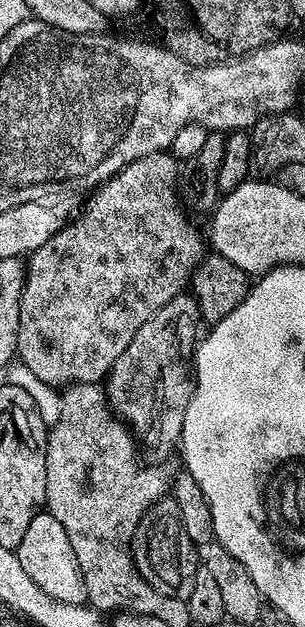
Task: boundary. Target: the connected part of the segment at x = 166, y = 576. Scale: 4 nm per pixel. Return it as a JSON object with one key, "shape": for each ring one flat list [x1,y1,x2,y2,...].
{"shape":[[174,497,158,499,141,517,135,530,133,554,140,577,149,581,153,589,184,601,195,593,195,580,201,574,201,560,197,544,189,541,189,533,185,533,185,525,181,525,181,513]]}

